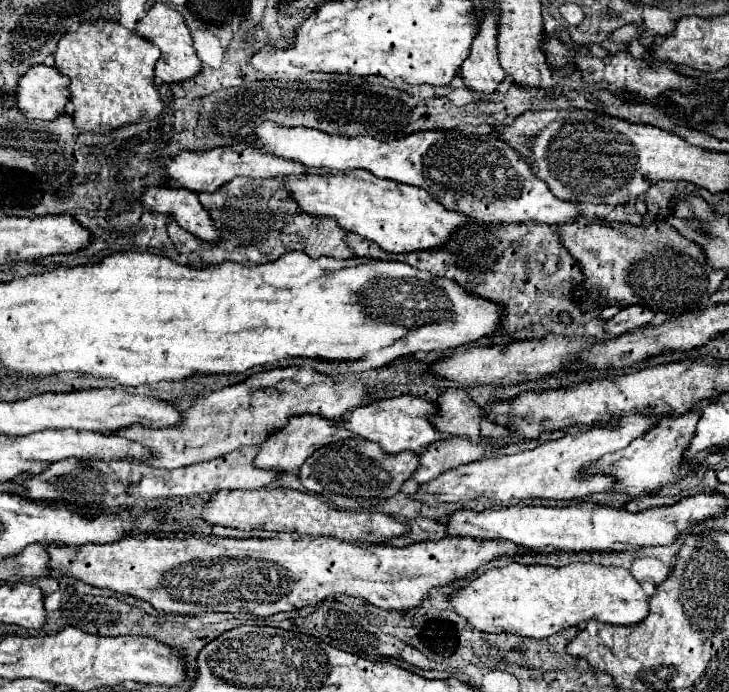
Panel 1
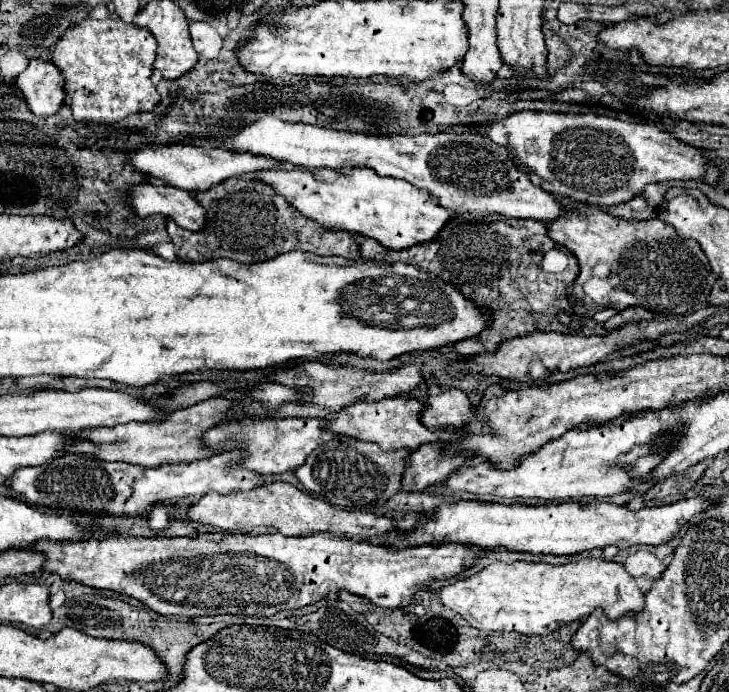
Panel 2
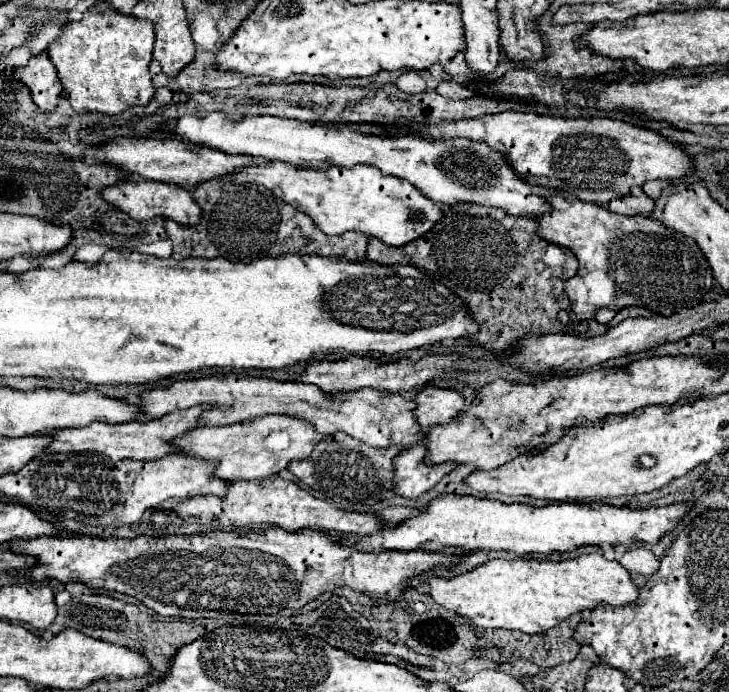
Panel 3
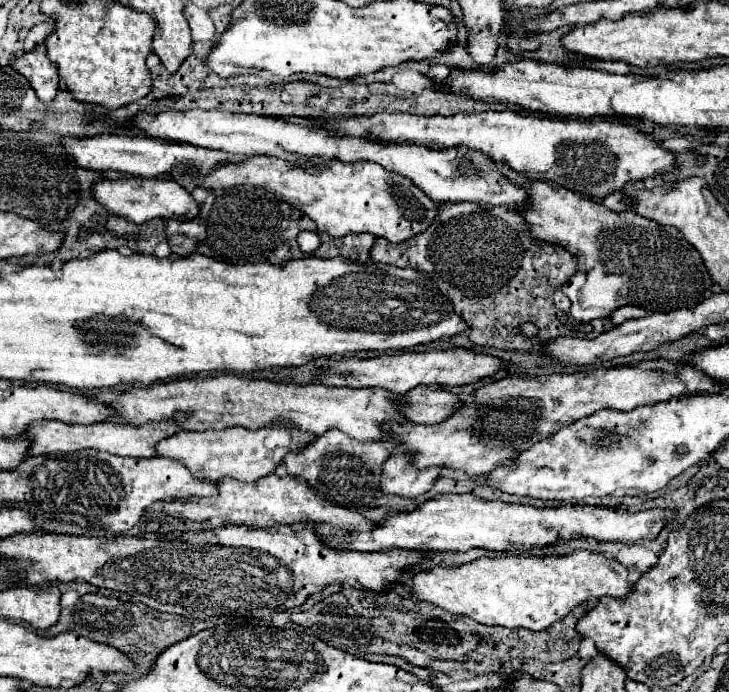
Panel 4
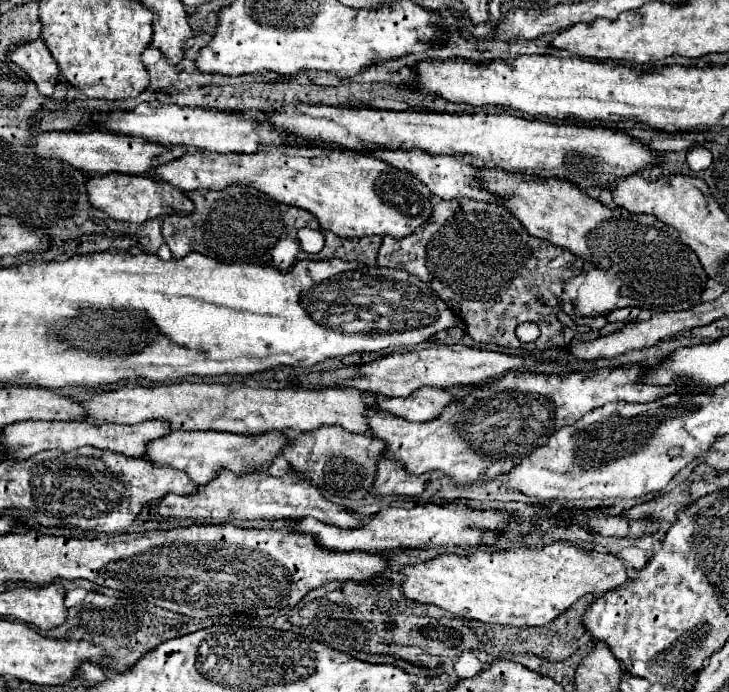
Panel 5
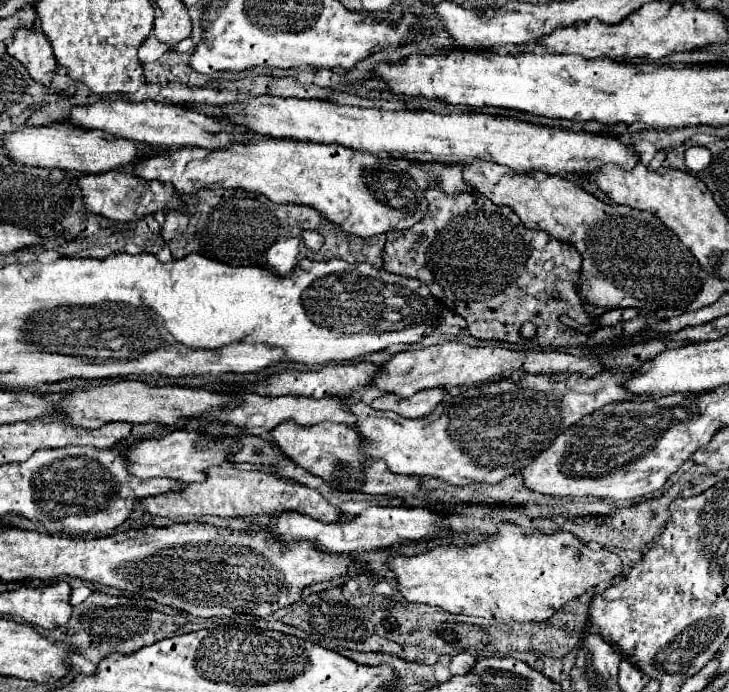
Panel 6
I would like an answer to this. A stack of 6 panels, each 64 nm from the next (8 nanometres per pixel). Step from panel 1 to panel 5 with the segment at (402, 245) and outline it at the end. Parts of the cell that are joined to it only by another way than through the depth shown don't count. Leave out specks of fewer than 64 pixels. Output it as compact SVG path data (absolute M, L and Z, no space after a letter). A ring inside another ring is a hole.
M262 148L256 154L218 154L218 152L202 152L196 150L194 154L184 156L184 160L174 160L172 164L164 164L164 168L156 168L156 176L160 180L172 182L182 192L192 192L198 188L204 190L222 190L232 184L246 184L254 186L262 192L268 192L272 198L280 200L282 204L296 206L302 210L312 212L320 228L334 232L340 238L354 238L354 236L392 236L392 238L404 238L410 236L418 226L428 222L432 216L432 204L428 198L428 192L418 180L412 180L406 172L400 172L392 168L390 164L384 164L382 160L376 160L374 156L368 156L366 152L354 152L354 150L340 150L332 148L324 156L300 156L294 148Z

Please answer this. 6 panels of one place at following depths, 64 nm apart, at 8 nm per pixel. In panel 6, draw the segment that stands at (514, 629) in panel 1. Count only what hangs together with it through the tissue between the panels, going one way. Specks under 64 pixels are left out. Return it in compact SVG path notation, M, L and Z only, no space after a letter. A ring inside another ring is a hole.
M500 524L500 534L478 546L438 546L420 556L388 560L408 600L438 606L450 614L494 618L498 622L544 622L586 590L622 576L622 560L610 550L592 550L570 532L524 536L514 524Z

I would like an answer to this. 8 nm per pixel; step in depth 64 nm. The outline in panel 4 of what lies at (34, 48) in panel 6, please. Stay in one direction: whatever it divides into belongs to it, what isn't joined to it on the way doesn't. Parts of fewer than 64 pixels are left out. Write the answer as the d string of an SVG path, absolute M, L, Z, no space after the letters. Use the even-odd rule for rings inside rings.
M36 46L36 50L24 54L24 58L14 58L10 66L30 82L42 104L50 104L54 100L60 88L60 78L56 64L46 56L46 46Z

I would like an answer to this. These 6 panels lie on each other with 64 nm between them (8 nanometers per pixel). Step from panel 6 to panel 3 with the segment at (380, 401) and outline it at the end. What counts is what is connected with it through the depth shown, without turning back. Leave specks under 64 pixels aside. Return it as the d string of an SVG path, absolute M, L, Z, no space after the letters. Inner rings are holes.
M426 386L414 400L418 402L416 420L422 428L448 424L464 412L464 396L458 390Z

